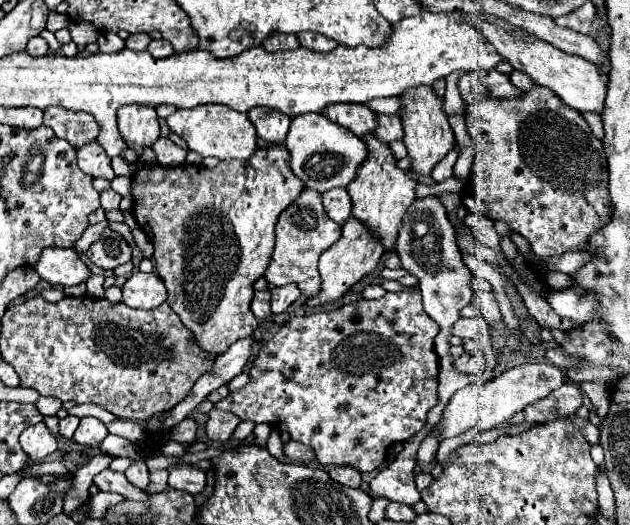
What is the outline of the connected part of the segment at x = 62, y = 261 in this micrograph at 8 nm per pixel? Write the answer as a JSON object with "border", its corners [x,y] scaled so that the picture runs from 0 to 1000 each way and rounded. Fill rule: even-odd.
{"border":[[[68,472],[52,510],[65,533],[84,545],[122,545],[144,522],[135,499],[116,476],[103,472]]]}

